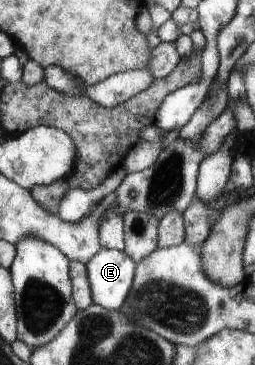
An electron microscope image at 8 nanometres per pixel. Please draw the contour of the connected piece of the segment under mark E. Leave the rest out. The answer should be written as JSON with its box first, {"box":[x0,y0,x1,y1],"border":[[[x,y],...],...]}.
{"box":[85,249,136,309],"border":[[[99,249],[85,266],[91,302],[118,309],[130,291],[136,263],[123,251]]]}

